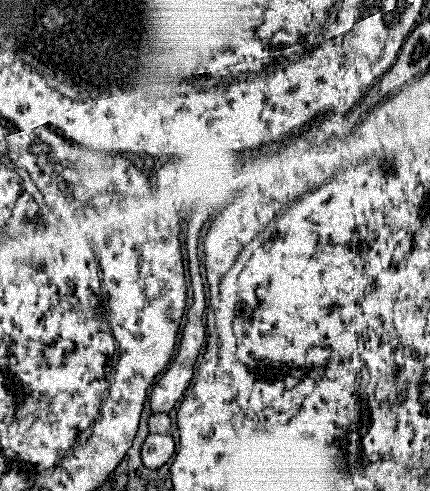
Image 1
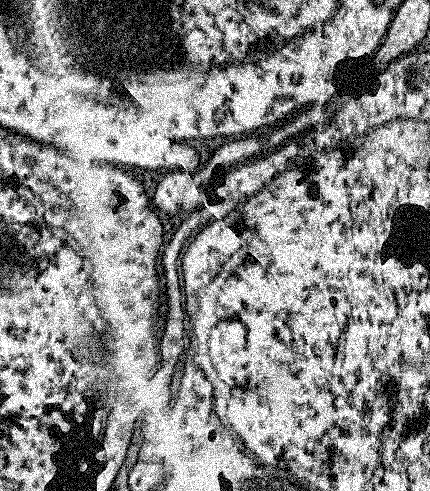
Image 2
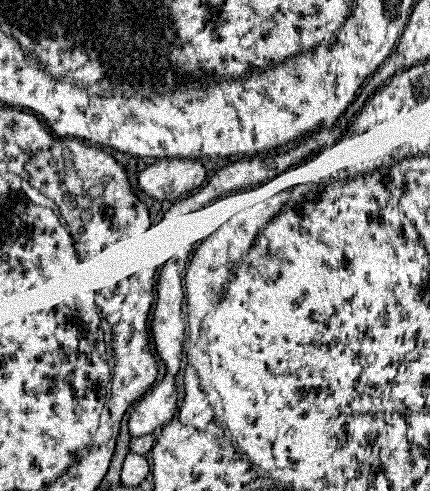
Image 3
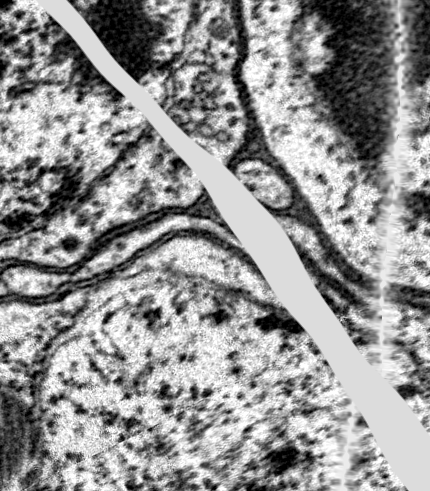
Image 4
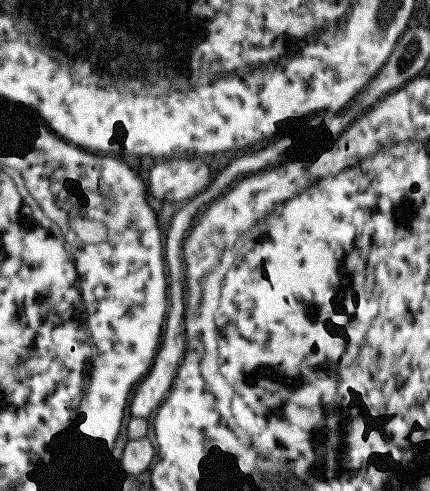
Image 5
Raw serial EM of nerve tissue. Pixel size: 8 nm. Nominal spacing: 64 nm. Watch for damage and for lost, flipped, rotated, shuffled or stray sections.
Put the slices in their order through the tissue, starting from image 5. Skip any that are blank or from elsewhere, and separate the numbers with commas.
5, 1, 2, 4, 3

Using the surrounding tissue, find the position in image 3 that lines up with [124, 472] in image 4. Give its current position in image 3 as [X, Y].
[362, 406]

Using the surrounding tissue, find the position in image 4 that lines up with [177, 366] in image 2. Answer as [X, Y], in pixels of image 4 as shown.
[77, 284]

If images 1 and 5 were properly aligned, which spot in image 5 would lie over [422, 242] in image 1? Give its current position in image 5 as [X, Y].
[400, 248]

